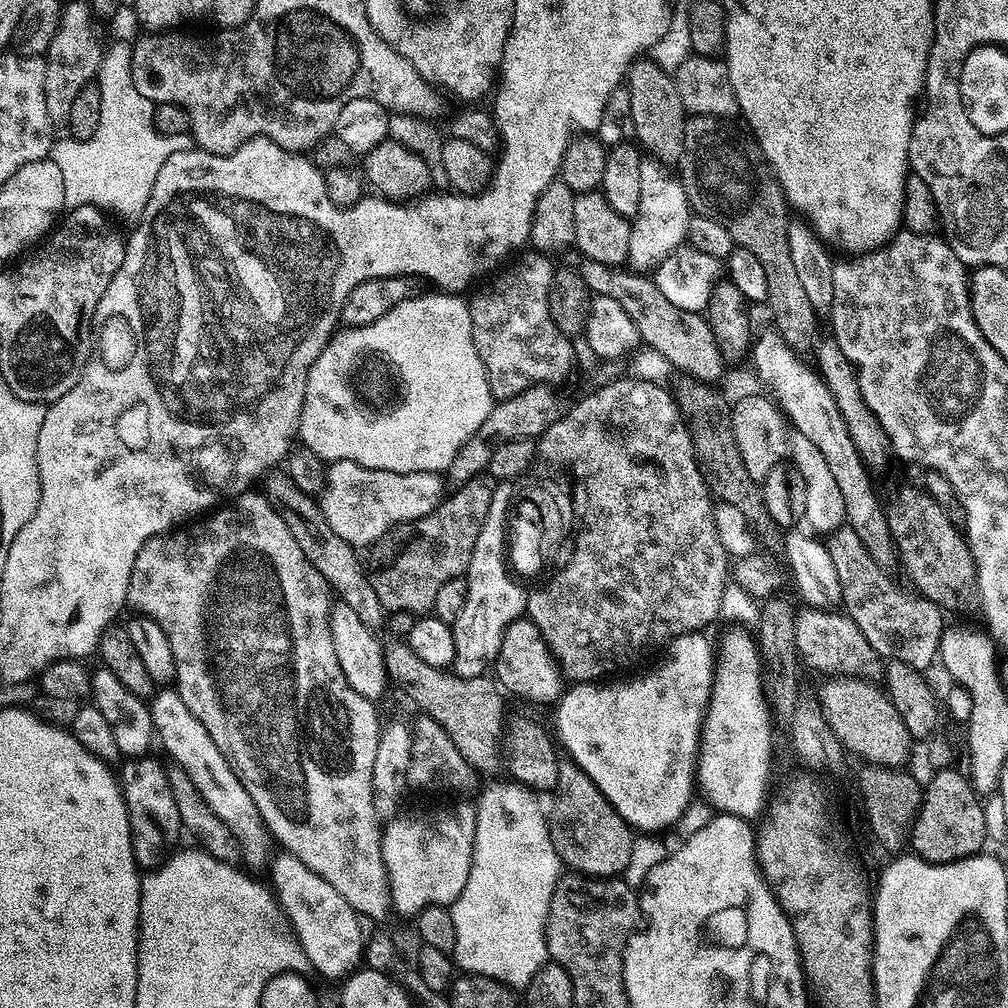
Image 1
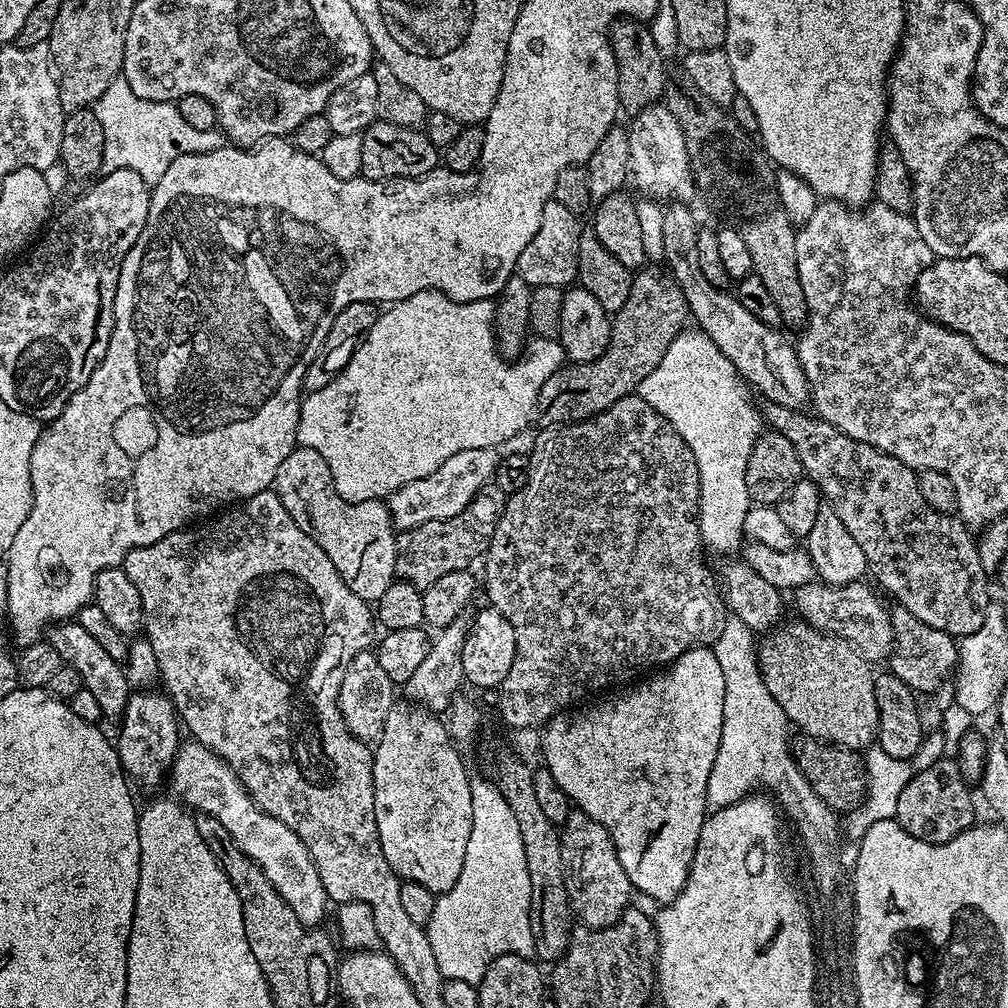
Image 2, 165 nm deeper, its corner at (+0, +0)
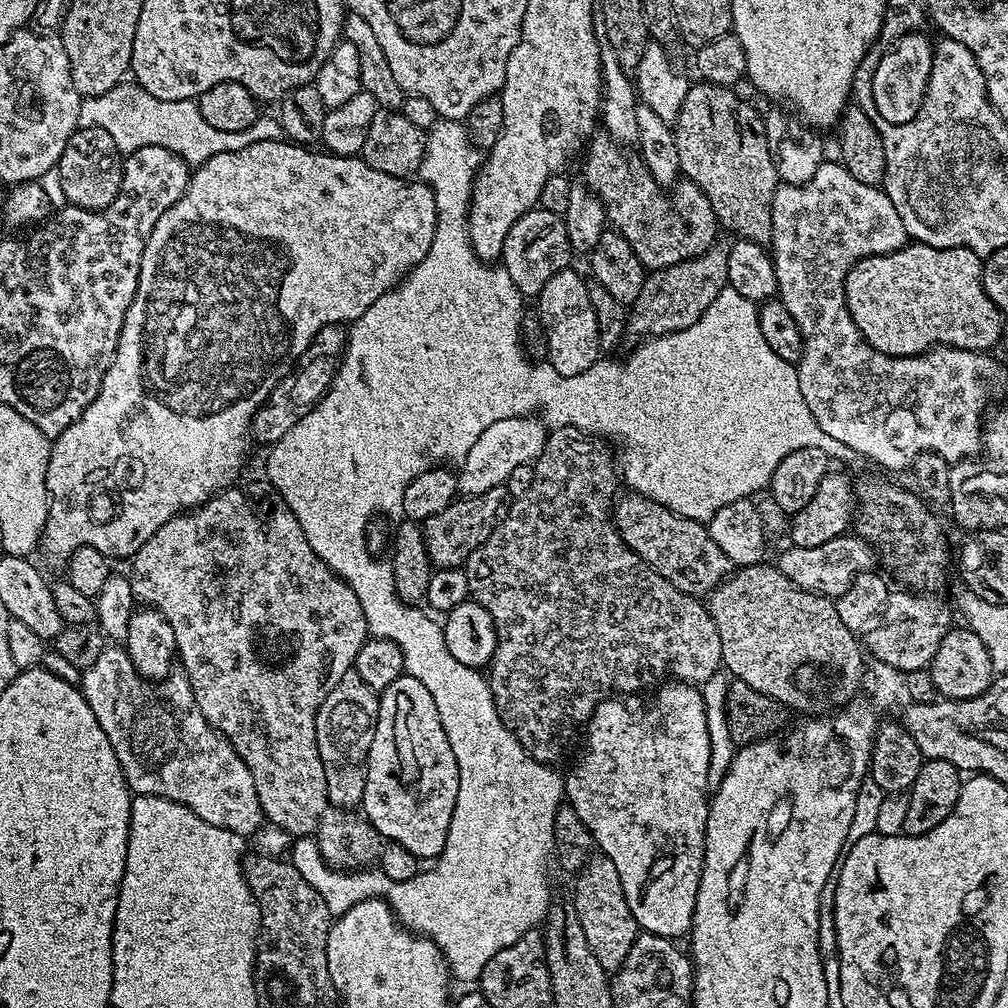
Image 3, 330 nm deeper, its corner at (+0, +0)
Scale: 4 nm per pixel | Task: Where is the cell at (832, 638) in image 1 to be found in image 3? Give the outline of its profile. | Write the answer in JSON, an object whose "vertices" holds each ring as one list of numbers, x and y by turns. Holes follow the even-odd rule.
{"vertices":[[621,495,614,504,616,532,625,546,634,550,634,554,655,572,662,574,662,578,688,596,704,598,732,575,734,565,730,558,722,554,701,521,674,514,666,506,645,496,627,495]]}

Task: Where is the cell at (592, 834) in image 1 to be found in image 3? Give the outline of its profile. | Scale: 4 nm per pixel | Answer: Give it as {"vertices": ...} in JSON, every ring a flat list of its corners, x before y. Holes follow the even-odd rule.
{"vertices":[[593,854,584,863,575,880,574,903,578,910,578,922,582,922,582,931,586,934,586,942,590,950,594,950,594,958,602,962,604,971,615,973,622,962,626,962,626,954,630,954,630,946,634,946,638,935,636,919,634,914,630,914,626,894,622,894,622,878,618,878,618,869,610,858,603,854]]}

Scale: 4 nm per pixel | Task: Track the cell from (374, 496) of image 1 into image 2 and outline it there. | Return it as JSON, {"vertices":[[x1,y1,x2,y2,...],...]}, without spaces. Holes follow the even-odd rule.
{"vertices":[[496,448,458,450,458,454,446,458,446,462,442,462,434,474,426,474,426,478,418,478,387,496,386,503,392,523,397,529,403,530,462,514,462,510,470,506,474,494,478,494,482,486,493,483,500,457,501,453]]}

